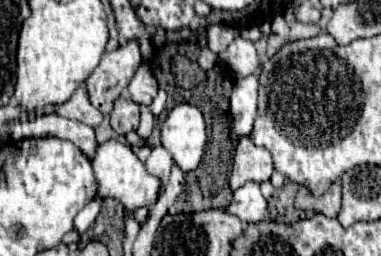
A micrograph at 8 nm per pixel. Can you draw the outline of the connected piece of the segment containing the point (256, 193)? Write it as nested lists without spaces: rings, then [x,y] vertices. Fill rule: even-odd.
[[[247,182],[233,192],[233,200],[227,206],[229,214],[241,218],[241,222],[259,222],[267,214],[267,200],[263,198],[257,182]]]

